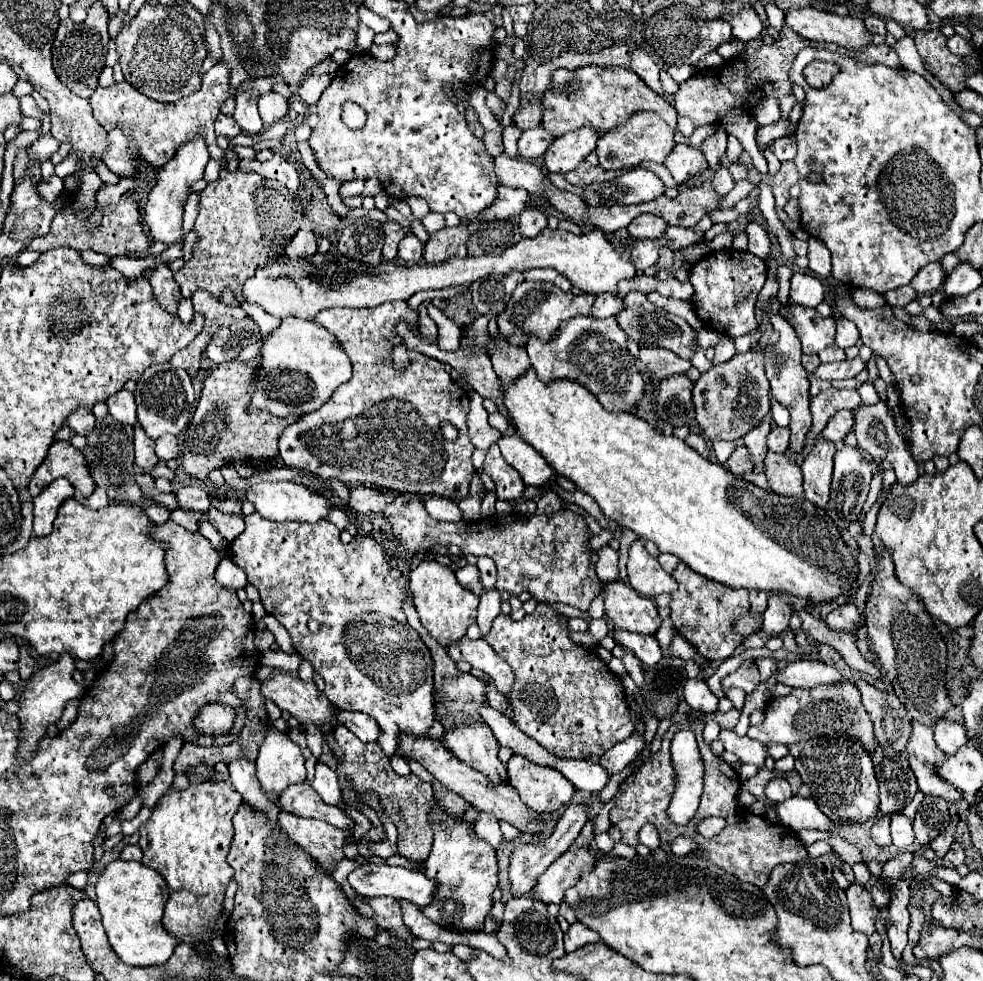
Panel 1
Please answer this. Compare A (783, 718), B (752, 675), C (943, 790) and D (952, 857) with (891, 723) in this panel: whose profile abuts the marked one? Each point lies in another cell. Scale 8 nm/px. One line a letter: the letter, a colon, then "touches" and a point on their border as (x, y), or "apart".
A: touches (866, 713)
B: apart
C: touches (909, 737)
D: apart

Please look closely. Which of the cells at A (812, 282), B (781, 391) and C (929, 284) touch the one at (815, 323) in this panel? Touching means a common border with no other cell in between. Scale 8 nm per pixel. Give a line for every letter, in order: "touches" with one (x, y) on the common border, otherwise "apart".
A: touches (802, 305)
B: touches (794, 329)
C: apart

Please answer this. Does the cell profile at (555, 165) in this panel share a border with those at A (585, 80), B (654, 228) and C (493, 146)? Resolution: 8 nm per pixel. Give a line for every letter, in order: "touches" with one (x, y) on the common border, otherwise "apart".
A: touches (579, 129)
B: apart
C: apart

